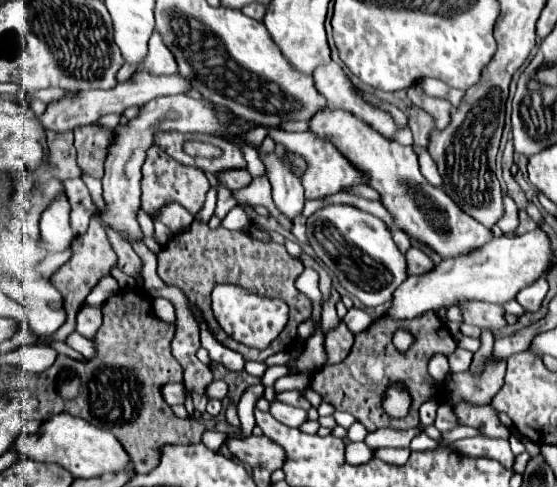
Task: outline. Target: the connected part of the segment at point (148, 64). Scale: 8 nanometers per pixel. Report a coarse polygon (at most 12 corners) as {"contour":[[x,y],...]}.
{"contour":[[159,32],[149,40],[141,66],[153,74],[175,74],[175,56]]}

